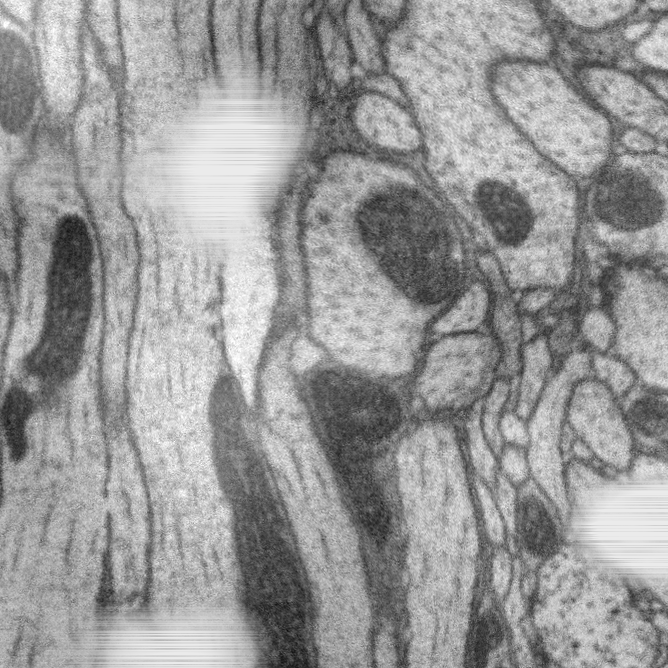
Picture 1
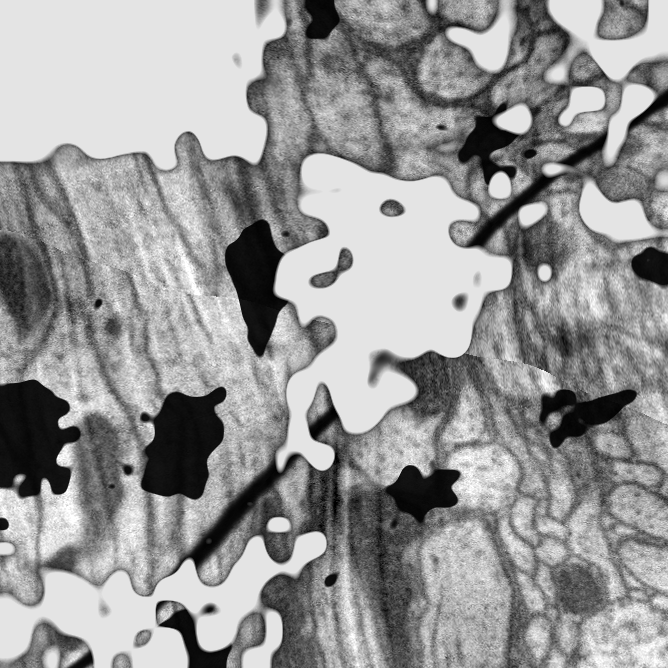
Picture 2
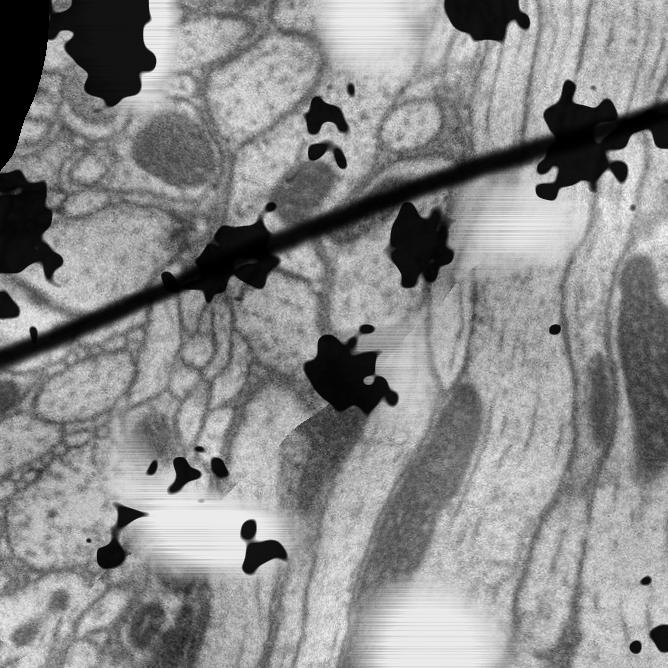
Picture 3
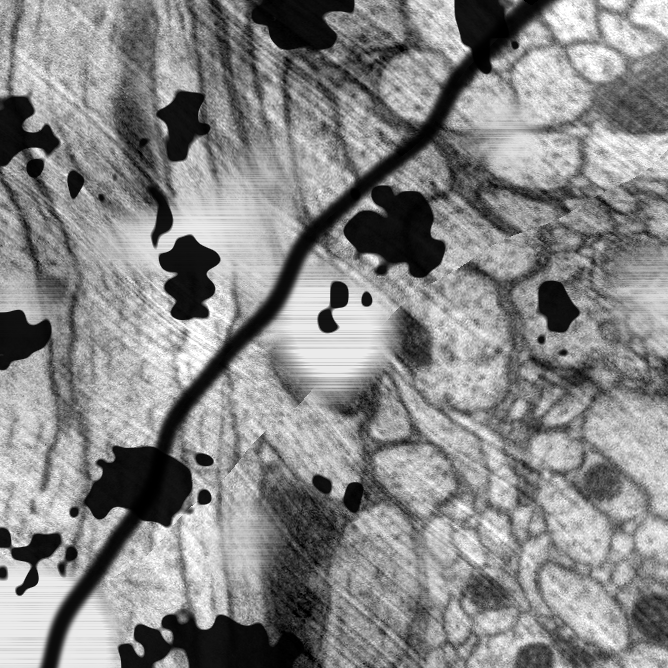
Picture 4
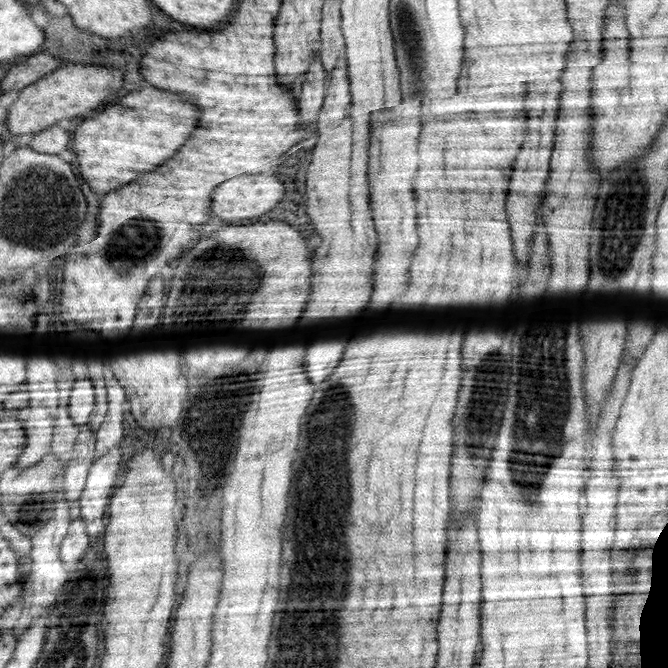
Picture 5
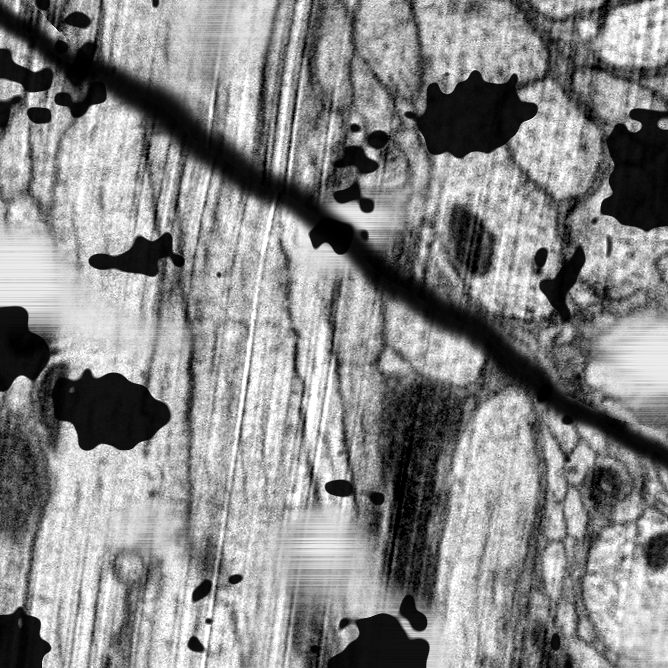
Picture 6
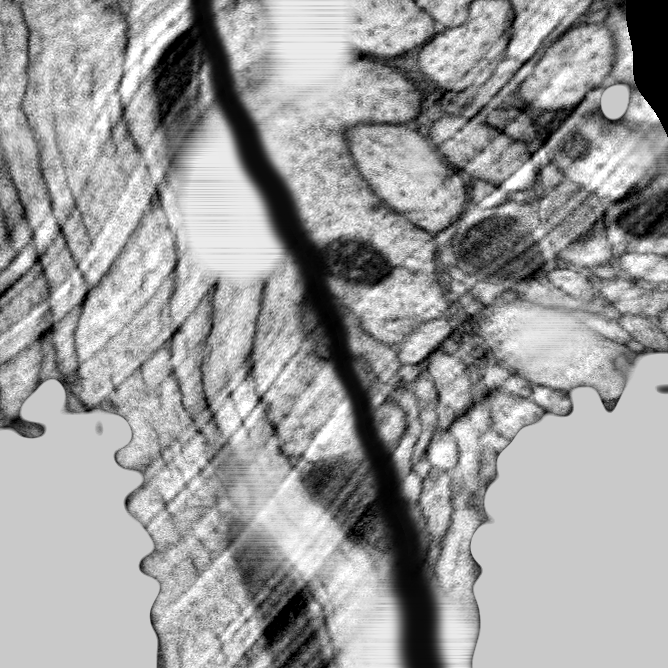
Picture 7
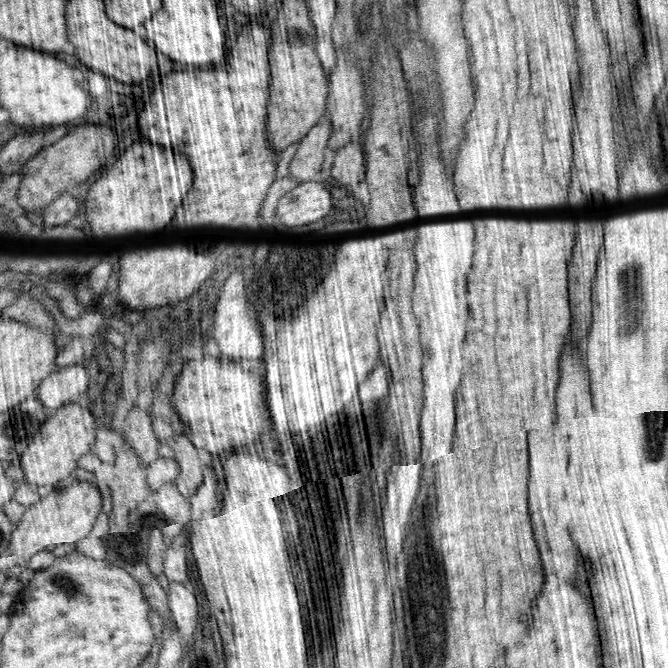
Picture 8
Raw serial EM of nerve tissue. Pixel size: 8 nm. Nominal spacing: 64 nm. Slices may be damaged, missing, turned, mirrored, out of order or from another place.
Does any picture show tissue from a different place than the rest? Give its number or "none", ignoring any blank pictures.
none

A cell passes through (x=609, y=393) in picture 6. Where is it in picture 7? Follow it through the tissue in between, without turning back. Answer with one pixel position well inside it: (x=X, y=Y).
(x=558, y=404)

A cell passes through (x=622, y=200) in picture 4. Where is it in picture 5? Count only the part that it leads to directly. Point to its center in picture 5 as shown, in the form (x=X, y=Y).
(x=34, y=68)

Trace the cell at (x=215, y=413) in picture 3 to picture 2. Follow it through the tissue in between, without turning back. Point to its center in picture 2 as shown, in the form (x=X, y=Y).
(x=532, y=598)

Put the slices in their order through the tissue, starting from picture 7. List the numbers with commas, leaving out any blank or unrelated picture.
7, 5, 3, 1, 2, 8, 6, 4

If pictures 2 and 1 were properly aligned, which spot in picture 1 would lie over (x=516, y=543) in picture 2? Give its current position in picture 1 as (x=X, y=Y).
(x=483, y=453)

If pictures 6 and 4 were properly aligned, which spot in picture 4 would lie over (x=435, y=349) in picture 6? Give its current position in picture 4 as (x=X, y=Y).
(x=307, y=454)

